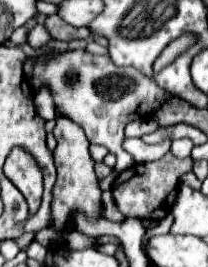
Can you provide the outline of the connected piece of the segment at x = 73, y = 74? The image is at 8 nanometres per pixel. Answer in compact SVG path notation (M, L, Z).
M72 49L46 63L36 63L32 85L38 87L38 83L46 83L52 89L56 111L78 123L90 143L104 145L116 155L116 173L122 173L132 163L136 163L134 157L122 147L126 123L148 115L168 97L152 79L146 79L146 75L134 71L134 67L116 67L110 57L92 55L86 49Z

